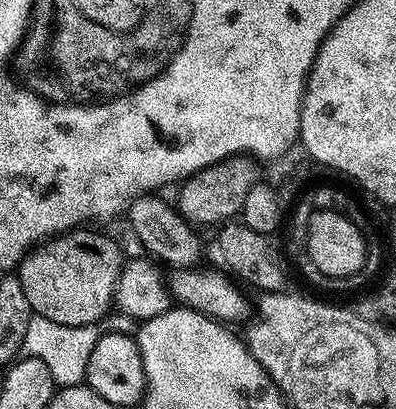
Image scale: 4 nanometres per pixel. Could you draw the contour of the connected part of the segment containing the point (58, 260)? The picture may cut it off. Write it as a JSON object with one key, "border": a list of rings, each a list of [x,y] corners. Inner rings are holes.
{"border":[[[75,230],[67,232],[63,235],[55,237],[53,240],[45,243],[34,250],[16,269],[16,275],[18,281],[24,286],[24,292],[30,303],[31,311],[33,315],[43,316],[44,318],[50,318],[53,322],[60,322],[63,326],[74,326],[74,327],[88,327],[90,325],[97,325],[100,320],[104,319],[110,312],[110,304],[115,303],[116,293],[118,291],[118,283],[122,277],[122,267],[124,265],[124,255],[122,256],[122,248],[113,240],[110,236],[101,236],[98,232],[86,232],[90,230]]]}

